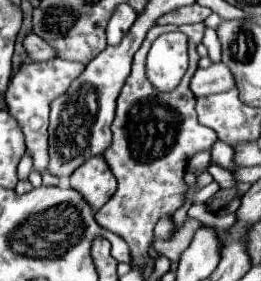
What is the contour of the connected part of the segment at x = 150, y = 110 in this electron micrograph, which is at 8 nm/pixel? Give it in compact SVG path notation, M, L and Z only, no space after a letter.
M165 25L165 27L151 27L143 45L133 57L131 75L127 77L121 95L117 99L117 113L111 123L113 141L105 149L103 157L107 165L111 167L119 187L115 195L95 213L97 223L105 229L109 227L113 233L123 237L131 247L131 265L143 265L149 257L149 247L153 243L153 225L157 223L157 217L163 217L165 213L173 213L183 203L183 191L187 185L183 183L183 173L187 167L187 161L205 149L211 149L217 141L217 133L213 129L203 127L197 121L195 113L195 95L189 89L189 79L197 71L199 55L197 45L203 39L205 25L181 25L179 31L188 37L189 66L187 73L183 75L181 83L173 91L157 91L147 75L145 75L145 57L151 47L151 43L167 31L175 31L177 27Z

